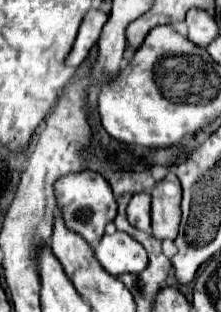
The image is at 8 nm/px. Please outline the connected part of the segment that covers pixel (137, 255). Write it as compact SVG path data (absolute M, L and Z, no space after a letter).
M125 232L105 234L97 244L93 244L95 258L113 276L123 272L141 272L147 266L145 248Z

